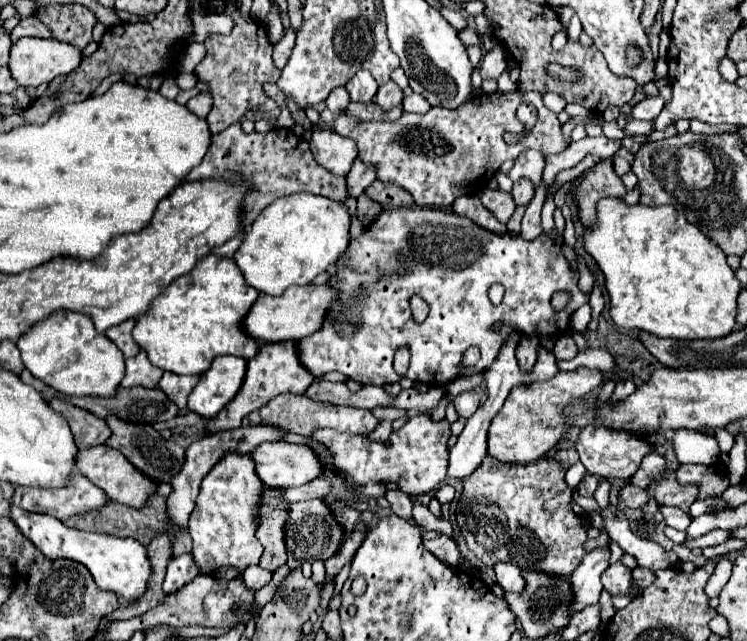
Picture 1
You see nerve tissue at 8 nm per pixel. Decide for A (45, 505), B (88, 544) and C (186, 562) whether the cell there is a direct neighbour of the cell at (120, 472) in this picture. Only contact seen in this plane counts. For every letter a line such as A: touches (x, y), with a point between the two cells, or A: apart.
A: touches (93, 483)
B: apart
C: apart

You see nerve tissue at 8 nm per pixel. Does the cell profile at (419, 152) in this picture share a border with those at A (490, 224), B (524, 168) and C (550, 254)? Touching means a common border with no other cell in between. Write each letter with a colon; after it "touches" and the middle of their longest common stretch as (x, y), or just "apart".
A: touches (460, 197)
B: touches (527, 150)
C: touches (432, 207)

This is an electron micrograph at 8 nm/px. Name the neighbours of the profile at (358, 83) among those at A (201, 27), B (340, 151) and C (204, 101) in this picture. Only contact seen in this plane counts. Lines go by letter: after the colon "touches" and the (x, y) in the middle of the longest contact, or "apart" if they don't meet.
A: apart
B: apart
C: apart

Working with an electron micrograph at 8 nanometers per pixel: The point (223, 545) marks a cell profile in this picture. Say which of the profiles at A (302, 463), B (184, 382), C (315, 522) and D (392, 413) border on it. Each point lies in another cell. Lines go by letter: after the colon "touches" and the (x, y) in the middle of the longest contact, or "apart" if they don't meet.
A: touches (255, 472)
B: apart
C: apart
D: apart

